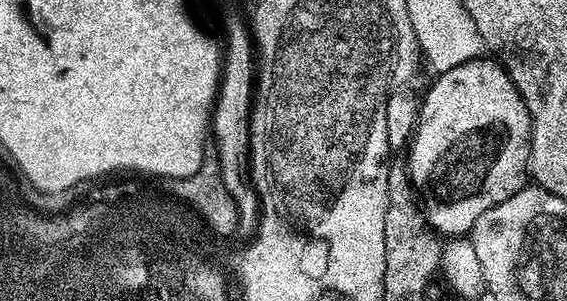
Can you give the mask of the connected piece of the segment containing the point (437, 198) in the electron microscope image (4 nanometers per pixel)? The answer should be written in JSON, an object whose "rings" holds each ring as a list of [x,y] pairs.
{"rings":[[[478,58],[463,66],[455,66],[455,70],[447,70],[436,77],[437,81],[421,100],[417,131],[408,149],[407,171],[410,181],[419,186],[429,225],[449,238],[468,233],[484,212],[499,206],[499,202],[507,202],[507,198],[527,184],[529,139],[533,137],[529,111],[504,67],[496,59],[485,59]]]}

